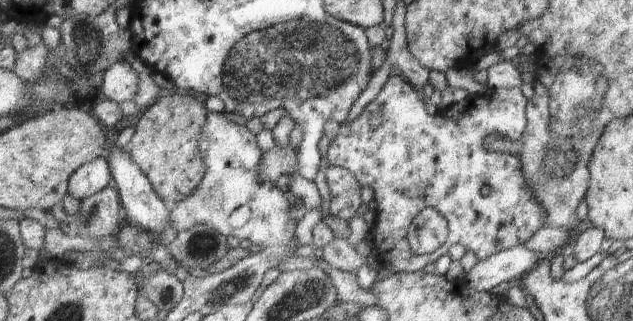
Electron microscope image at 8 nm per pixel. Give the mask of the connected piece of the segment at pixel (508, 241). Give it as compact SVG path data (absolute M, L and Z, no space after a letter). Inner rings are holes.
M391 73L376 98L359 117L343 125L340 135L330 143L328 162L330 166L351 171L361 187L370 187L374 192L377 202L374 212L376 222L368 233L374 238L372 250L376 253L378 264L389 263L394 272L422 272L423 266L433 264L441 255L447 254L448 247L453 244L462 246L465 252L473 253L479 262L499 251L522 245L529 237L533 237L533 233L543 228L545 211L525 185L519 159L508 153L487 153L483 149L483 141L489 133L503 135L513 142L521 137L526 125L526 103L527 99L518 88L497 88L491 91L486 87L482 94L468 95L463 101L446 107L445 117L439 117L439 113L431 117L415 89L399 79L397 73ZM373 113L379 119L377 126L369 125ZM429 208L435 208L448 223L448 235L445 243L433 253L415 255L405 241L407 229L411 219L415 219L421 210Z

